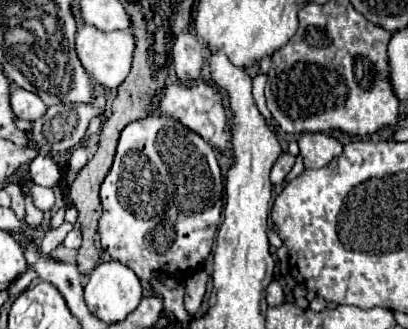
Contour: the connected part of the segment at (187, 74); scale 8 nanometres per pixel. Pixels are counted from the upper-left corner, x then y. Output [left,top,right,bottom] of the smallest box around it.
[172,30,204,84]

